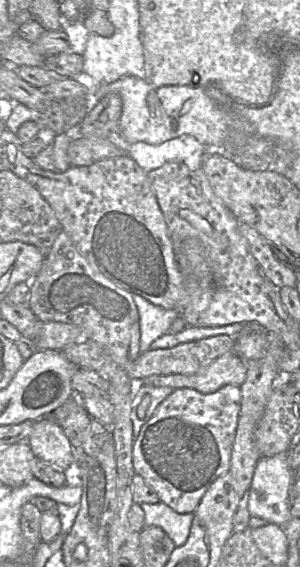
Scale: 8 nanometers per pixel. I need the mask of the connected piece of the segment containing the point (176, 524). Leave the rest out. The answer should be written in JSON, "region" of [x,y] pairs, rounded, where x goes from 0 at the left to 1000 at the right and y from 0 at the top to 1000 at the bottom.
{"region":[[[540,885],[473,887],[467,894],[480,901],[483,929],[537,931],[580,956],[583,965],[617,959],[647,914],[643,905],[597,907]]]}

